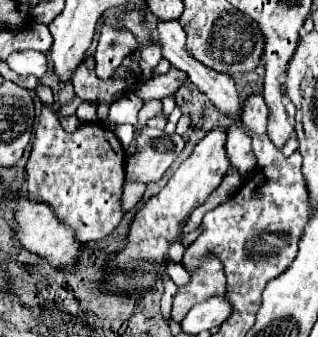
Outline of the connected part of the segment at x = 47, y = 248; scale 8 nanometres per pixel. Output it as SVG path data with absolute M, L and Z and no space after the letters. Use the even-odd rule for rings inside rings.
M16 199L16 235L20 239L20 243L30 249L32 253L48 259L48 263L56 265L58 269L62 267L72 267L72 263L76 261L76 253L78 249L82 249L84 245L78 243L74 239L74 235L70 235L68 227L62 227L62 223L58 223L52 215L52 211L44 205L44 203L34 203L30 199Z

